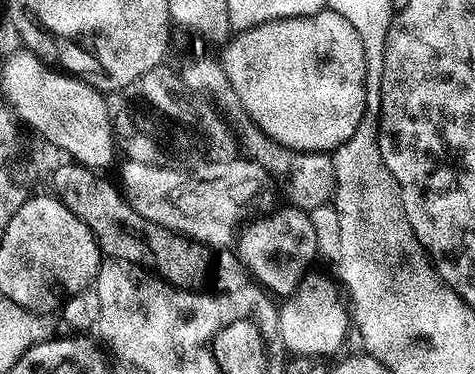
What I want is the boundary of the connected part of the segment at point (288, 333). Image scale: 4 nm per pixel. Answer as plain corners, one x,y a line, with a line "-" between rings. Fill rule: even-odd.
315,274
304,275
295,294
284,298
279,307
279,328
283,345
292,356
338,356
338,351
347,339
347,330
352,330
353,327
353,315
340,284
332,276
331,280
327,275

